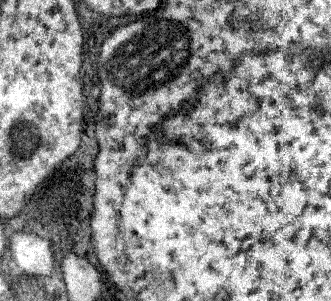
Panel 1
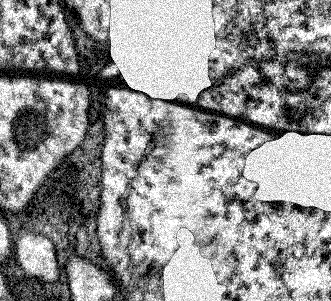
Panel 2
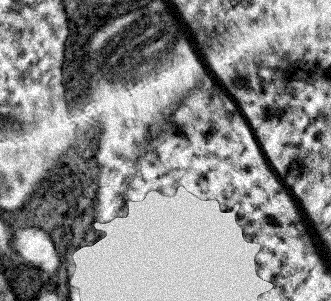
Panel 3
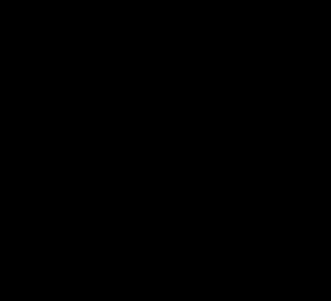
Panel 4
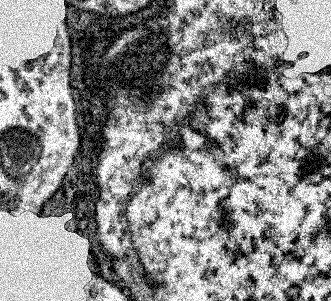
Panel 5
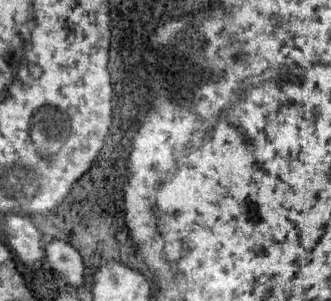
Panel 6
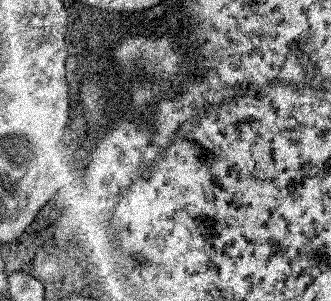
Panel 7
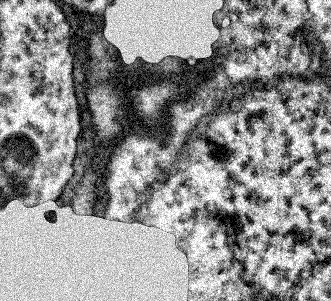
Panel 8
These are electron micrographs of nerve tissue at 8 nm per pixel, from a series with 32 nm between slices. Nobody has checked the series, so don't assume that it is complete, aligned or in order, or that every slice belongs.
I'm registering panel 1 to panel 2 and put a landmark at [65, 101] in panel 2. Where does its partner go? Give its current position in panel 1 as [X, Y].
[60, 110]

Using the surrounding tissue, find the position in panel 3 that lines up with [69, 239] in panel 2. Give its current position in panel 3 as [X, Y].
[65, 230]

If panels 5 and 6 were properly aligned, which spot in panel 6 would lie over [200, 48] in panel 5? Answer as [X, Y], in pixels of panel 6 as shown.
[239, 41]

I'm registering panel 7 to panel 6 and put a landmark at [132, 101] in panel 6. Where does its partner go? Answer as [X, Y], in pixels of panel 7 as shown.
[88, 114]

